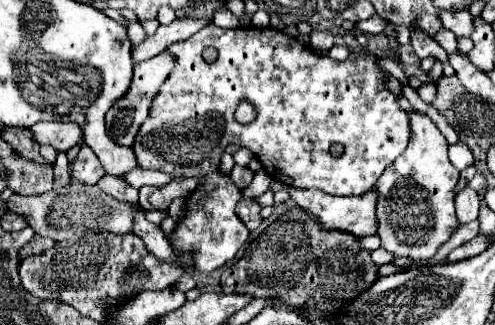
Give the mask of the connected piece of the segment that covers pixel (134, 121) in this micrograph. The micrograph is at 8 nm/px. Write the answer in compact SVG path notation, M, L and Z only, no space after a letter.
M160 53L148 61L134 65L134 77L132 77L132 85L130 85L128 93L124 97L120 97L120 101L116 101L116 105L112 105L112 109L106 113L106 133L110 139L114 139L120 145L134 143L134 137L136 137L140 125L148 117L150 105L152 105L156 93L160 91L160 85L168 79L168 73L172 71L174 65L176 65L176 57L172 57L170 53Z

